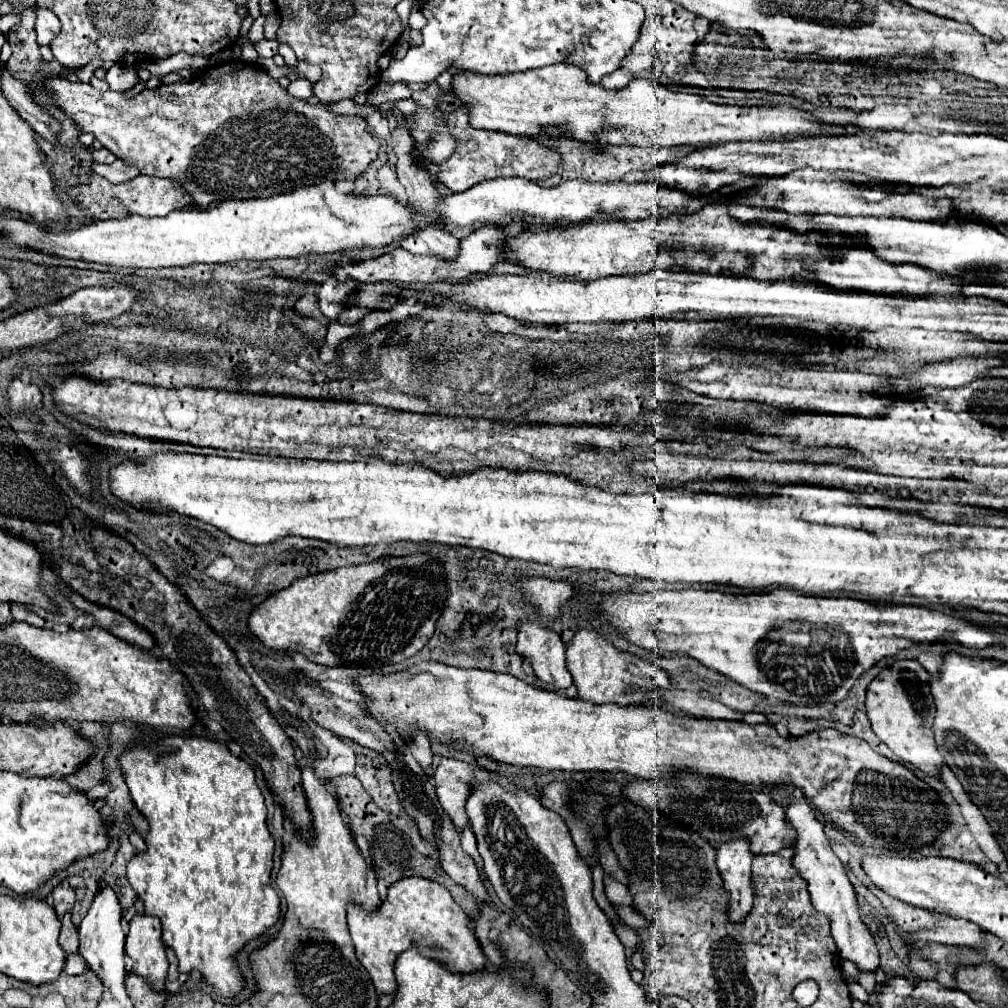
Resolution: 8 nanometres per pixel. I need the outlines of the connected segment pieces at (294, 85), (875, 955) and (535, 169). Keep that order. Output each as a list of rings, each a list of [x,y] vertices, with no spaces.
[[[300,79],[301,81],[305,81],[303,83],[298,83],[298,80],[292,82],[287,87],[289,94],[291,94],[295,98],[307,100],[313,95],[313,84],[305,79]]]
[[[805,798],[789,800],[789,806],[785,808],[785,812],[787,812],[787,820],[797,830],[793,864],[809,884],[809,894],[811,894],[811,902],[813,902],[815,910],[819,910],[821,914],[825,914],[831,920],[831,934],[835,938],[839,954],[843,958],[855,962],[861,970],[875,970],[879,966],[879,950],[877,950],[875,938],[869,932],[867,924],[861,920],[855,888],[847,878],[847,870],[843,866],[843,862],[833,852],[833,848],[823,832],[823,824],[815,818],[815,814]]]
[[[465,106],[455,108],[449,114],[447,122],[449,122],[449,130],[455,134],[459,144],[453,156],[441,164],[437,180],[443,186],[447,186],[451,192],[463,192],[483,180],[493,180],[501,176],[523,176],[527,180],[537,182],[561,170],[561,154],[557,154],[557,150],[541,144],[535,138],[509,136],[493,130],[477,130],[469,126],[469,110],[465,110]]]

